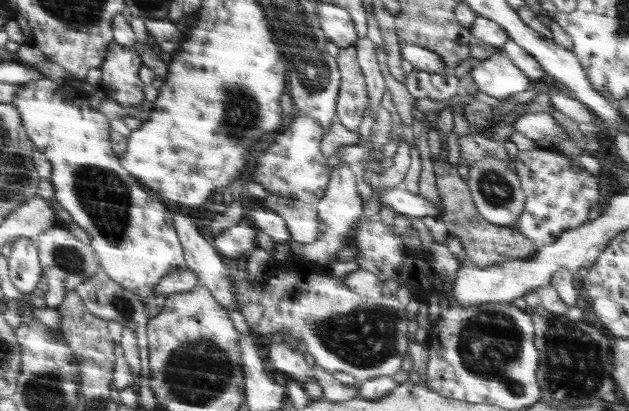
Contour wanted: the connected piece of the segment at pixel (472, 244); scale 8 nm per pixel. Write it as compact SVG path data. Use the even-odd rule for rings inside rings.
M440 135L440 140L443 152L439 157L435 157L435 161L432 161L433 172L437 179L435 181L437 192L443 202L443 214L440 218L444 221L449 233L458 237L462 243L466 259L478 267L490 267L503 261L519 261L533 257L539 249L538 245L527 239L516 227L496 226L489 223L477 211L466 181L459 176L458 169L451 167L447 161L448 141L443 135Z

